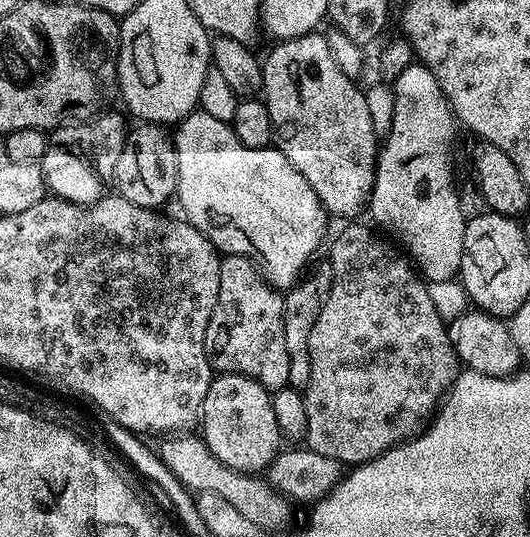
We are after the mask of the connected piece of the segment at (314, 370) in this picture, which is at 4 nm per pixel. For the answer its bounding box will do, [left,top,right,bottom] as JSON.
[305,224,461,464]

